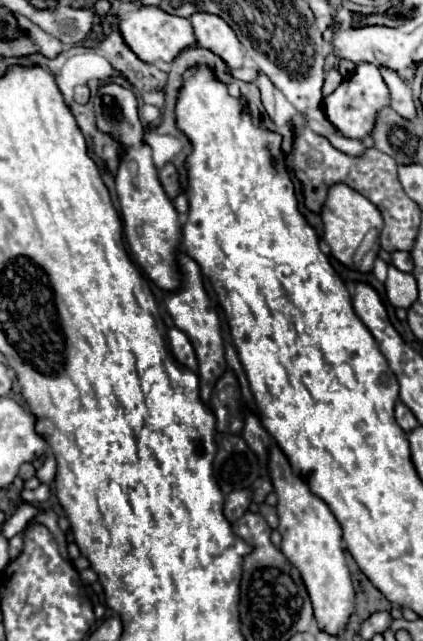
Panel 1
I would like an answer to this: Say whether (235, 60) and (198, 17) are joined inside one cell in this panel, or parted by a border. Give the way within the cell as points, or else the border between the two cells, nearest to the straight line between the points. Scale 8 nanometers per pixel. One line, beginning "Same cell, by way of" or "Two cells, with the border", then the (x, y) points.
Same cell, by way of (232, 52)

